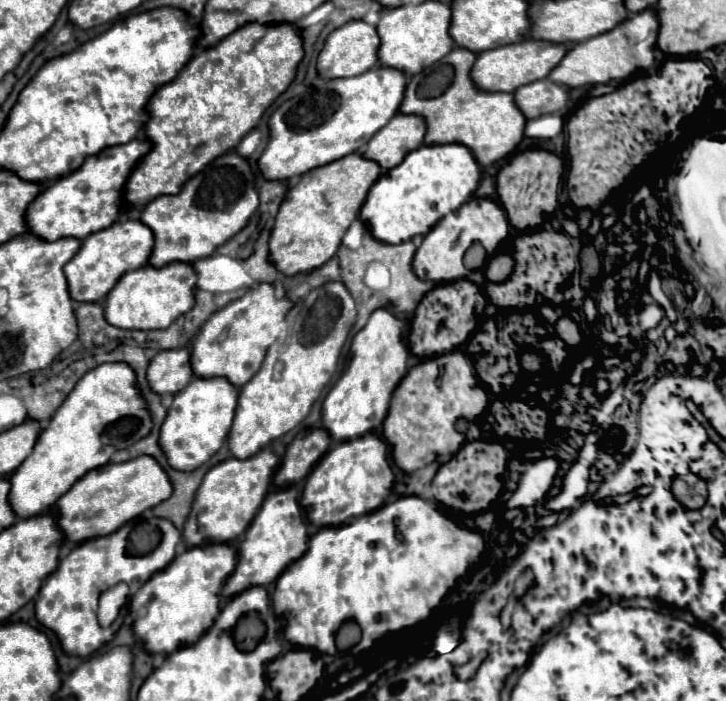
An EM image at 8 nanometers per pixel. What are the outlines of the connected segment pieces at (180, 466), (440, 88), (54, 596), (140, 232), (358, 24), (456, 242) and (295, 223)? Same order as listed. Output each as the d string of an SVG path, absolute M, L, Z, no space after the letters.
M195 377L183 391L175 395L159 433L159 447L165 453L169 467L177 471L193 471L207 463L219 451L231 429L237 397L239 389L221 377L215 379Z
M461 47L451 49L439 63L427 67L419 75L409 77L411 81L407 79L407 87L405 87L399 111L405 113L405 115L419 115L419 117L425 119L427 131L425 131L423 145L431 145L431 143L463 143L465 147L471 149L471 153L475 155L475 161L481 167L487 167L487 165L507 157L521 143L525 117L517 109L511 93L487 93L487 91L479 91L475 87L475 83L471 81L471 75L469 75L473 63L475 63L475 53L471 53L467 49L461 49Z
M161 519L161 543L149 555L143 555L143 557L129 557L125 553L129 531L131 531L131 525L123 525L111 535L89 539L85 543L75 545L69 551L69 555L65 555L59 561L57 569L45 579L43 587L39 589L39 595L35 601L35 615L39 623L43 623L47 629L55 633L61 649L67 655L87 657L99 651L105 643L113 639L115 629L103 629L97 621L97 599L105 589L121 581L123 583L147 581L157 571L165 569L175 557L175 547L181 539L181 533L173 527L171 521Z
M131 217L119 219L111 227L89 235L81 243L79 253L65 265L65 277L71 299L81 303L101 303L105 295L111 291L111 287L121 279L121 275L147 265L151 249L153 249L151 229Z
M349 21L335 29L323 43L323 49L317 57L317 75L325 79L339 79L339 77L355 77L373 67L377 67L377 51L379 51L379 37L375 27L363 21Z
M469 199L463 207L459 207L457 211L449 213L447 217L443 217L425 237L423 243L419 245L415 259L413 259L413 269L417 273L419 279L423 281L457 281L467 277L467 269L463 265L463 255L465 251L479 241L487 255L491 257L493 251L497 249L497 245L507 237L509 233L509 221L505 217L505 211L499 207L499 203L491 201L491 199Z
M351 153L301 175L287 191L287 197L275 217L269 237L269 263L287 277L311 273L327 263L341 245L347 227L359 215L367 191L377 181L379 171L377 163L363 159L359 153Z

